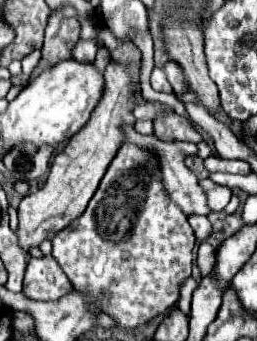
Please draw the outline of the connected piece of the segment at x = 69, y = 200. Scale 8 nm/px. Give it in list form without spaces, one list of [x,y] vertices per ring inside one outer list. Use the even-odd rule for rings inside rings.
[[[112,61],[106,67],[104,81],[106,81],[106,89],[100,103],[92,111],[88,123],[76,133],[76,137],[68,141],[66,149],[56,155],[46,185],[36,193],[26,195],[20,201],[18,207],[20,223],[16,229],[16,237],[18,237],[18,245],[26,253],[30,253],[32,247],[40,247],[40,243],[46,241],[50,233],[62,231],[86,211],[88,201],[92,199],[100,179],[104,177],[104,171],[108,169],[108,163],[114,159],[120,143],[124,141],[124,137],[120,135],[120,119],[132,119],[132,107],[138,105],[130,85],[130,75],[120,63]]]

